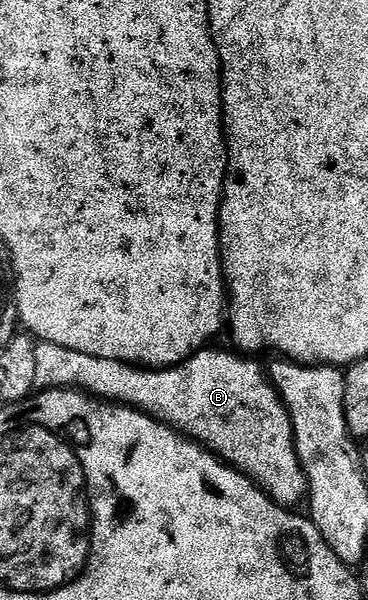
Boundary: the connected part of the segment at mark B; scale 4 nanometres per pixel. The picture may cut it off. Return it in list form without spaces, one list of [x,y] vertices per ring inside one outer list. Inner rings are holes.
[[[40,341],[34,351],[36,389],[78,389],[104,403],[126,405],[139,409],[151,417],[169,425],[185,437],[199,442],[215,453],[221,461],[245,473],[254,484],[260,486],[270,499],[279,505],[296,507],[308,496],[308,480],[294,441],[292,416],[280,398],[280,392],[272,384],[269,374],[259,365],[259,360],[249,359],[239,352],[219,353],[216,347],[199,349],[190,359],[173,369],[141,369],[127,365],[118,359],[98,359],[98,355],[85,355],[83,351],[70,351],[49,341]]]

